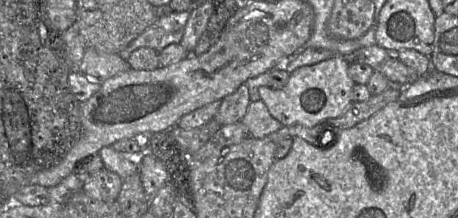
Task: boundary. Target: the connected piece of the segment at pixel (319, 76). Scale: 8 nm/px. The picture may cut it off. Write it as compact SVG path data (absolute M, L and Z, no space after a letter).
M341 55L322 60L312 65L301 66L290 73L286 85L280 89L260 86L259 94L270 114L283 125L313 127L328 119L342 115L353 102L355 82L348 74L350 62Z

